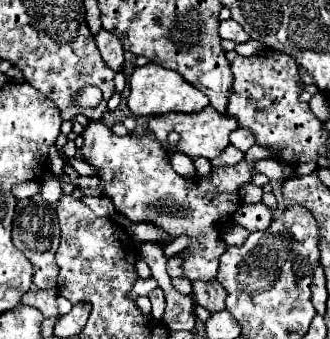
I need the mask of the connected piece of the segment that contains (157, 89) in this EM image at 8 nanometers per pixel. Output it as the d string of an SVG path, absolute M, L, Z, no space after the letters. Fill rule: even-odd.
M147 64L141 68L135 68L135 72L131 74L131 92L127 98L129 110L135 116L159 116L159 114L167 114L167 112L181 112L181 114L193 114L203 110L209 100L205 94L201 94L197 88L193 88L189 82L185 82L181 78L181 74L157 66L157 64Z

